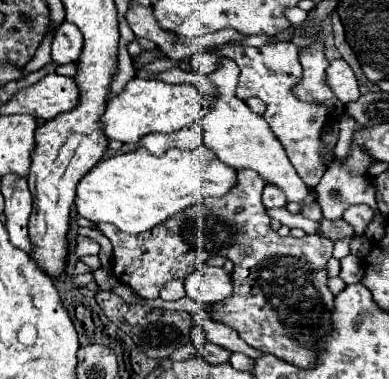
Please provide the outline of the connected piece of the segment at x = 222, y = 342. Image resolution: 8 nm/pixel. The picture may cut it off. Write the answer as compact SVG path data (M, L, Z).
M206 310L194 312L192 316L194 316L194 322L196 322L198 326L202 326L202 330L206 332L206 340L208 340L208 342L218 344L218 346L222 346L222 348L226 348L226 350L230 350L230 352L242 352L242 354L246 354L246 356L250 356L250 358L258 358L258 356L262 354L262 352L250 348L250 346L236 334L236 330L232 330L230 326L226 326L226 324L222 324L222 322L214 322L214 320L206 314Z

